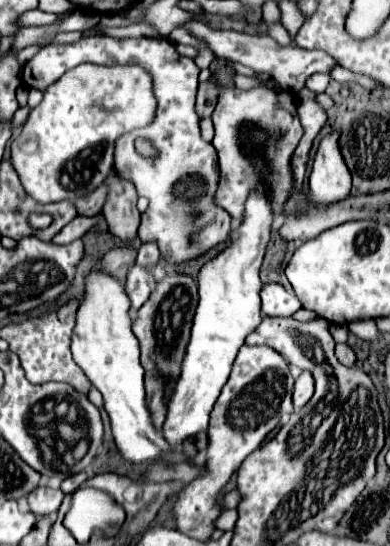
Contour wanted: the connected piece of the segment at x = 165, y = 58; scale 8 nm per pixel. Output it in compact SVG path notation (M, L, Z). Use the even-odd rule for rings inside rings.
M83 37L75 43L51 43L25 63L31 71L29 87L45 89L55 83L75 63L135 63L153 75L157 95L157 119L141 129L117 139L115 171L121 179L131 181L139 197L149 199L147 211L141 215L139 237L143 243L157 243L161 257L169 263L185 263L211 251L215 245L225 245L231 235L231 215L215 203L219 187L219 163L211 143L205 143L199 133L197 115L197 75L193 59L177 53L167 39L113 39L113 37ZM143 137L157 149L155 157L143 157L135 151L135 139Z

